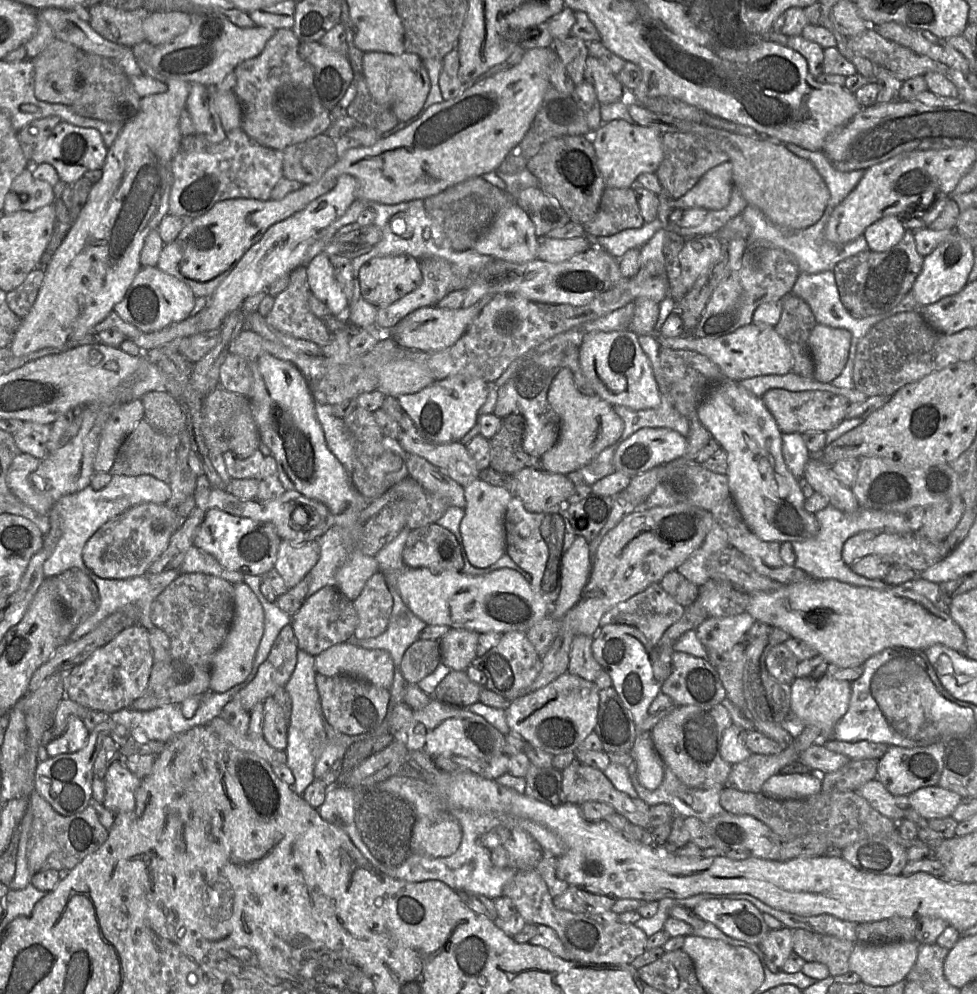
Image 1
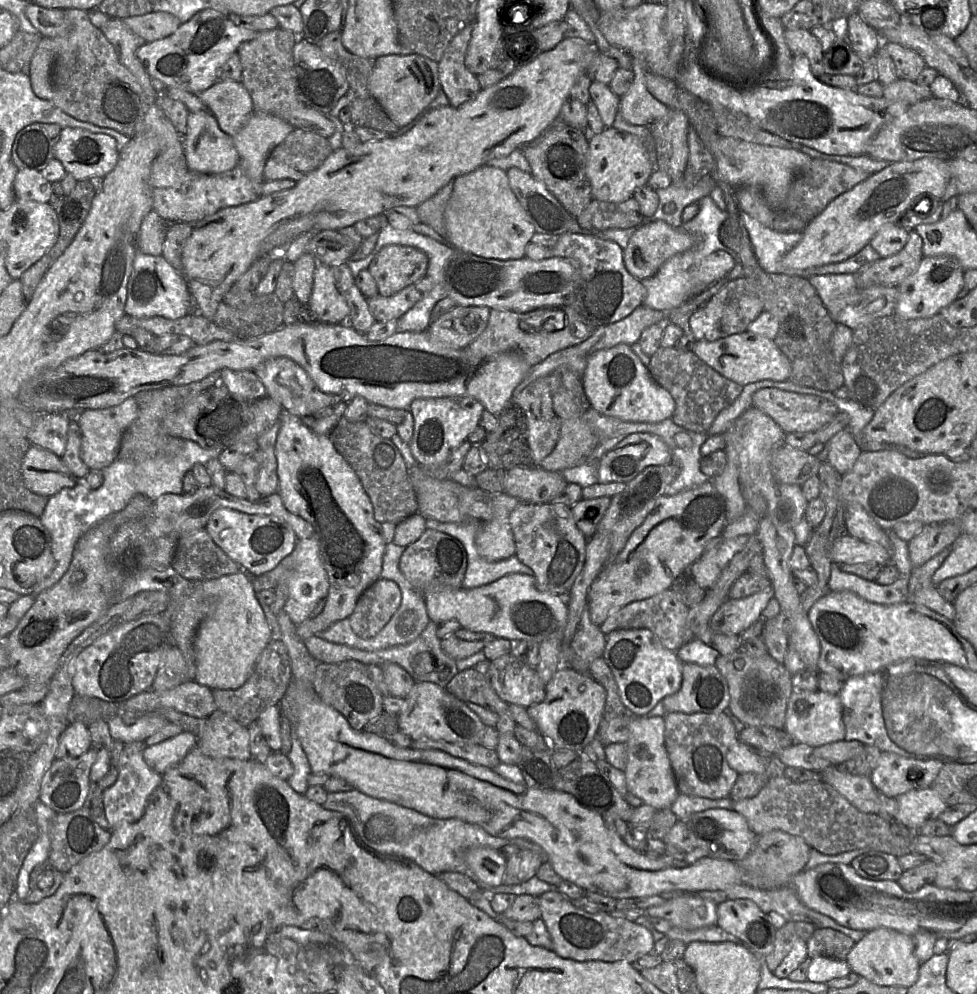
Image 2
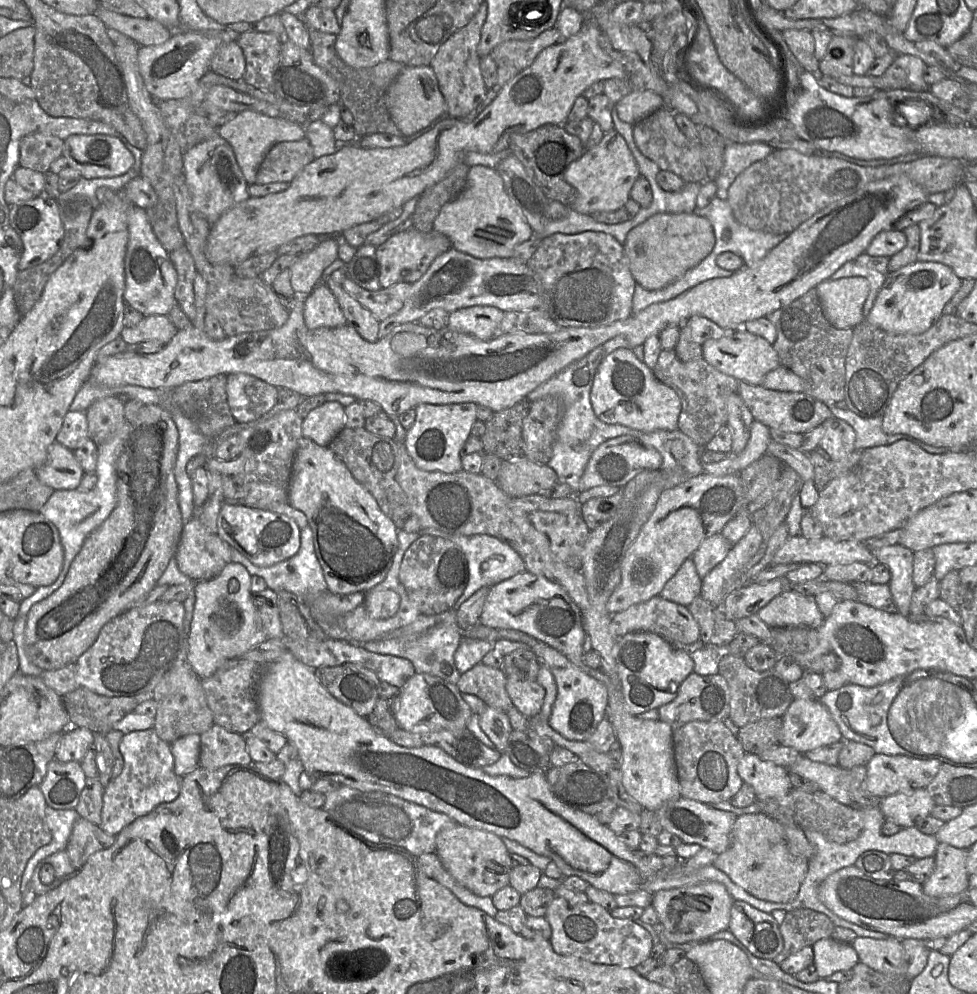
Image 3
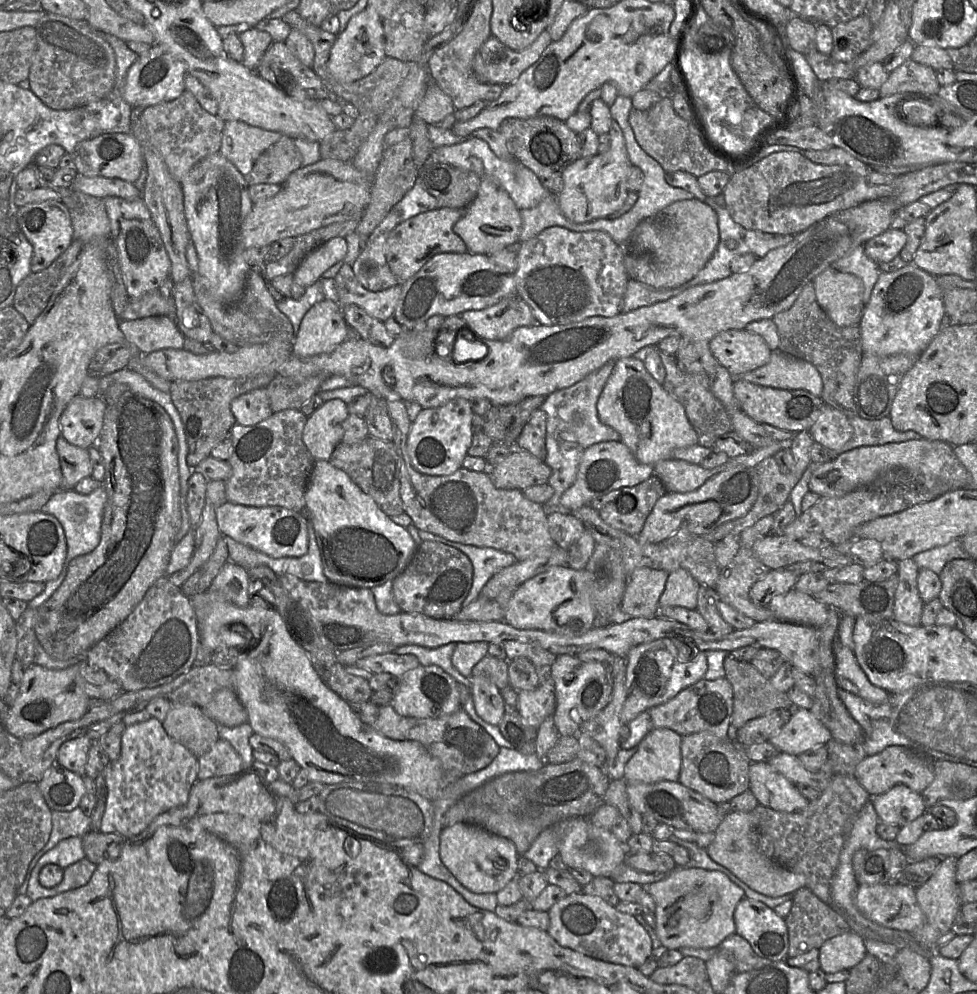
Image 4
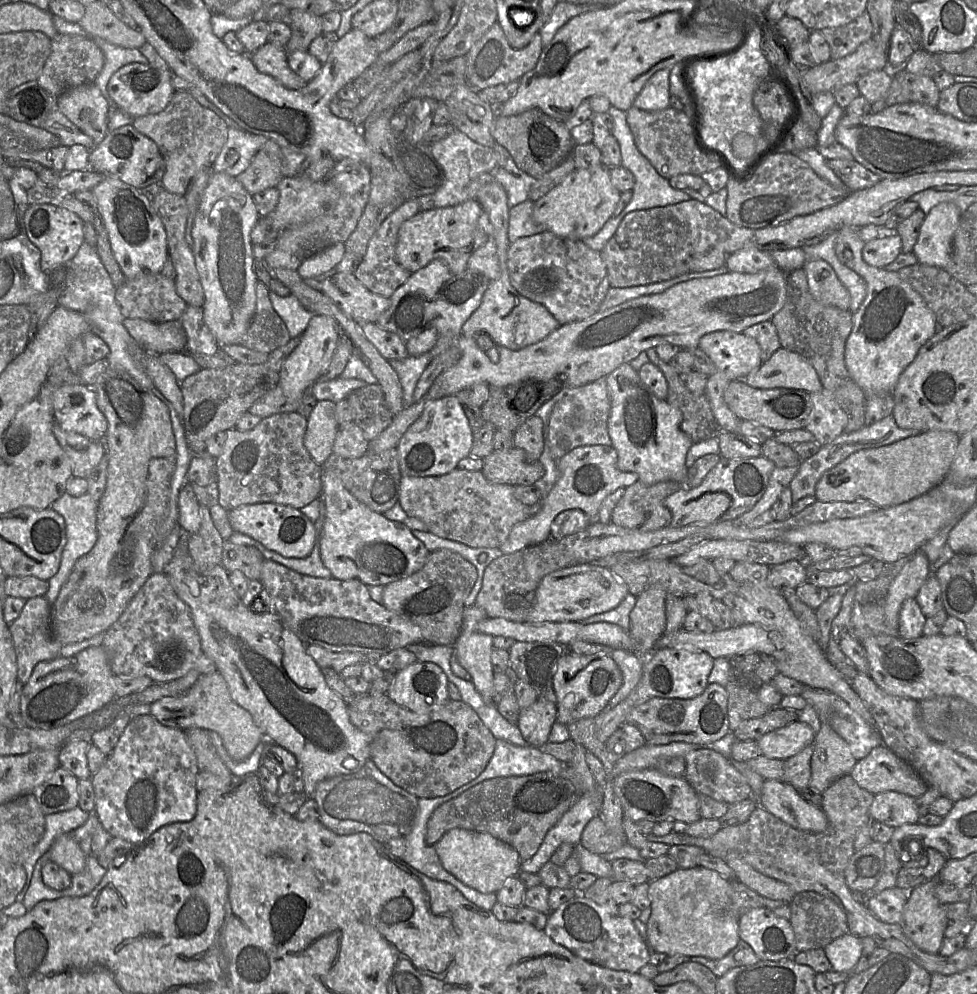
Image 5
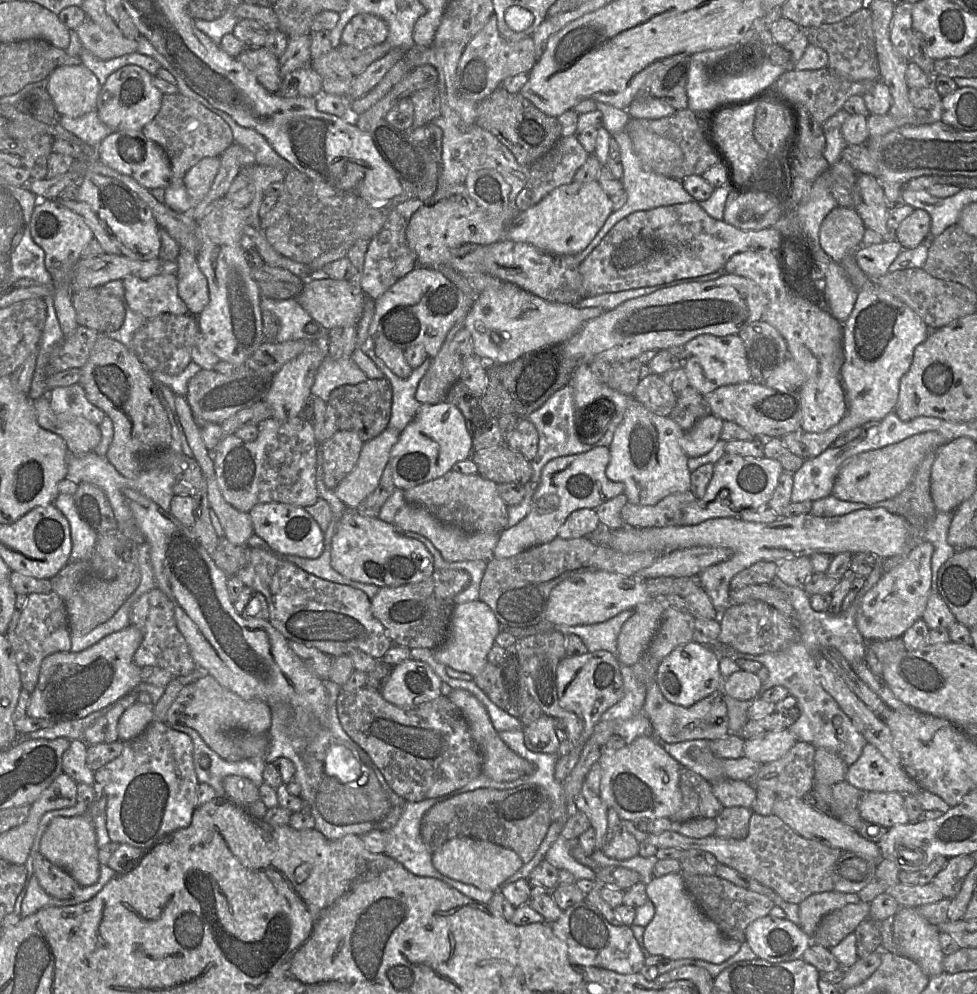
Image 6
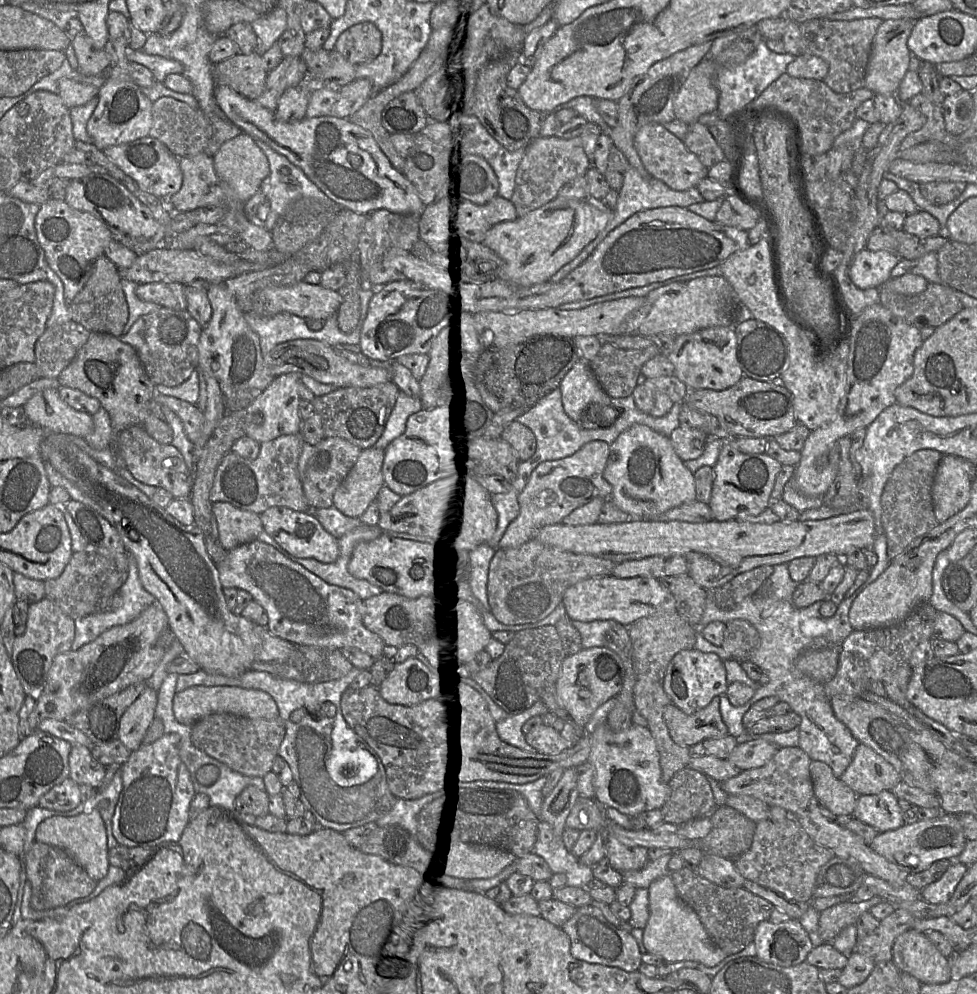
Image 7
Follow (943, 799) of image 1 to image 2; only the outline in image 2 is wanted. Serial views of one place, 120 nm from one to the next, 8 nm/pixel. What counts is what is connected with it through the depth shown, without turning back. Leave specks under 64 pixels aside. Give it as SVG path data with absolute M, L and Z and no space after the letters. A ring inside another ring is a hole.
M931 786L914 789L896 797L898 811L896 820L912 830L918 830L925 822L937 819L948 807Z

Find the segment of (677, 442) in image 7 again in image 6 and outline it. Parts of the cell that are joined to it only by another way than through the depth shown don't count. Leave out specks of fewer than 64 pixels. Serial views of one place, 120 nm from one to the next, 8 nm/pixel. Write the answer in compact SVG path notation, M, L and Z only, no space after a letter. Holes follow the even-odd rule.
M713 414L701 418L694 427L684 431L680 446L688 458L708 453L720 439L723 420Z

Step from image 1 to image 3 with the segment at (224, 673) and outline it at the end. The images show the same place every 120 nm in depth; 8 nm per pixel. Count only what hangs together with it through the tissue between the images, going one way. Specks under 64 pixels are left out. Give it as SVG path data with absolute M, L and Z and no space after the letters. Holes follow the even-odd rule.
M228 563L217 576L194 584L187 662L200 679L210 677L230 660L268 640L252 601L251 577L241 564Z

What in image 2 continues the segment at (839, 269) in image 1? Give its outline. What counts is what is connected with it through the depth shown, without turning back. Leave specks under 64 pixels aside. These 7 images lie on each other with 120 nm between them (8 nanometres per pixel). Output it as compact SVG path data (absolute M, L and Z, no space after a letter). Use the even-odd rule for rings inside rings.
M909 230L908 239L896 254L866 263L854 273L857 287L865 289L873 285L897 287L919 266L923 256L923 241L914 230Z

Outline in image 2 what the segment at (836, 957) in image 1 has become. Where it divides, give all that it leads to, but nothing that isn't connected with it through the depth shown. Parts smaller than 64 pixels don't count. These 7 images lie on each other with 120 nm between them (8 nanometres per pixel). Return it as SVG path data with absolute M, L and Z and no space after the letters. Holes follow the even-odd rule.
M817 928L807 942L809 958L818 956L846 960L855 942L844 933L832 928Z

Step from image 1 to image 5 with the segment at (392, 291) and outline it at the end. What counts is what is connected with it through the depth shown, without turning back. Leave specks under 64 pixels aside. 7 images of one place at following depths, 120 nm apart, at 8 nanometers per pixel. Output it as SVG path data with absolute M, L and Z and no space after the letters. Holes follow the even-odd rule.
M476 199L461 204L420 211L402 223L398 231L395 256L409 272L423 268L434 259L445 263L453 274L467 270L471 255L490 238L479 226L478 219L483 208Z

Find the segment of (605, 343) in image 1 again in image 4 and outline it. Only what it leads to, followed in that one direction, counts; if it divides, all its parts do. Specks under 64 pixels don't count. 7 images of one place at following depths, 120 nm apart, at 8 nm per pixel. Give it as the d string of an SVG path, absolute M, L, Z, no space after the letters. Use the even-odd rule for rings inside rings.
M634 357L615 361L613 372L598 399L597 411L601 423L616 430L622 443L642 464L654 466L662 460L671 459L671 453L677 448L699 444L697 433L687 418L684 406L649 374L643 361Z

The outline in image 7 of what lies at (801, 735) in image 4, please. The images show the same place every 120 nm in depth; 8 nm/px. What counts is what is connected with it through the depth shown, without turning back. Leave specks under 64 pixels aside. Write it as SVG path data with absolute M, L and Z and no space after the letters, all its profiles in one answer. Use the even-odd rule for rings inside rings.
M754 739L739 743L727 760L740 770L749 770L765 765L777 752L773 743L764 739Z

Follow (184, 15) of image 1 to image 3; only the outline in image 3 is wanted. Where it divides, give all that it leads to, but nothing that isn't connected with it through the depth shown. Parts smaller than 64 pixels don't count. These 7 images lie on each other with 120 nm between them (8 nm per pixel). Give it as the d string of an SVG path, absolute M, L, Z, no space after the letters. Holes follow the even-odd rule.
M98 3L95 14L109 29L116 30L138 43L139 46L159 45L174 31L150 17L138 18L105 9Z

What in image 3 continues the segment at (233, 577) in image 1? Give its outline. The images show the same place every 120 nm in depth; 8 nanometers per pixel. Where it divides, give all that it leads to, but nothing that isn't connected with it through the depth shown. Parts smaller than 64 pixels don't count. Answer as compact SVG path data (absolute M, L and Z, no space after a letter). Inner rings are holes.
M194 517L183 525L174 558L178 569L189 578L208 580L231 563L230 545L207 532Z

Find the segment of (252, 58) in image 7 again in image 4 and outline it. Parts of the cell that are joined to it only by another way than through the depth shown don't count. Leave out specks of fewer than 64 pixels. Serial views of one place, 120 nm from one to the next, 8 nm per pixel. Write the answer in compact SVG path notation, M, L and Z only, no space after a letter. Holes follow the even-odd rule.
M274 42L264 53L256 72L287 96L297 100L333 97L327 84L303 65L285 42Z

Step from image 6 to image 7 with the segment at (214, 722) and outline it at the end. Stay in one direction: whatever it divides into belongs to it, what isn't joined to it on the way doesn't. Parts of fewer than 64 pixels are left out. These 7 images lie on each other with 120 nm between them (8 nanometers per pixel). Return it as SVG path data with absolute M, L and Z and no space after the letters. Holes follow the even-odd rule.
M192 686L182 692L176 692L172 703L176 720L185 725L193 725L196 721L213 713L229 713L251 719L275 719L278 709L273 698L266 692L237 686Z

